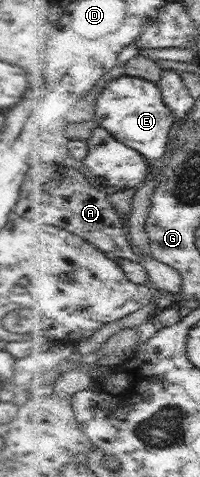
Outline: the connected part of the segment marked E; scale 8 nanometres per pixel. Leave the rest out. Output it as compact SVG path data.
M128 74L113 80L102 91L95 119L123 143L141 151L150 163L170 153L170 141L178 127L177 116L167 105L160 83Z

